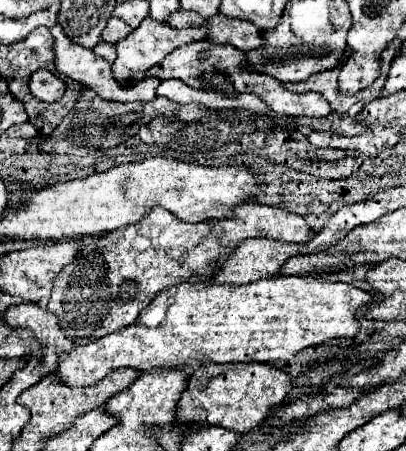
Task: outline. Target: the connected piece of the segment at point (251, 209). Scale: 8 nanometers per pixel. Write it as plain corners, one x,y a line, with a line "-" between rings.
248,202
236,208
236,216
228,220
204,220
198,224
188,224
178,220
172,212
166,212
166,208
156,206
152,212
148,212
138,224
124,226
120,230
114,230
110,234
90,238
90,244
86,244
80,252
80,256
74,260
74,264
68,264
56,278
52,296
48,302
48,310
58,318
58,324
64,332
64,336
76,340
76,342
88,342
98,340
110,332
116,332
128,324
132,324
138,314
154,300
154,296
174,284
180,282
208,282
210,272
218,266
218,260
234,252
234,248
246,240
246,238
276,238
284,242
306,242
314,230
306,224
306,220
294,212
264,206
256,202

